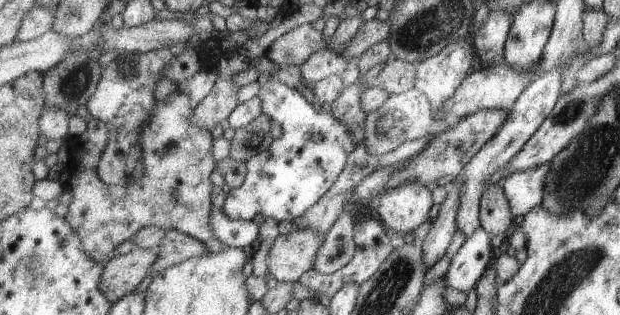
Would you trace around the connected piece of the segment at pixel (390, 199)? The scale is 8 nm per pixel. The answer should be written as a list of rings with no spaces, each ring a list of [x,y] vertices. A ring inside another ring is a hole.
[[[404,183],[404,185],[398,185],[396,189],[383,191],[382,195],[374,202],[374,205],[374,214],[387,229],[409,239],[417,227],[430,220],[428,213],[432,209],[434,201],[432,201],[432,191],[428,187],[424,187],[420,183]]]

